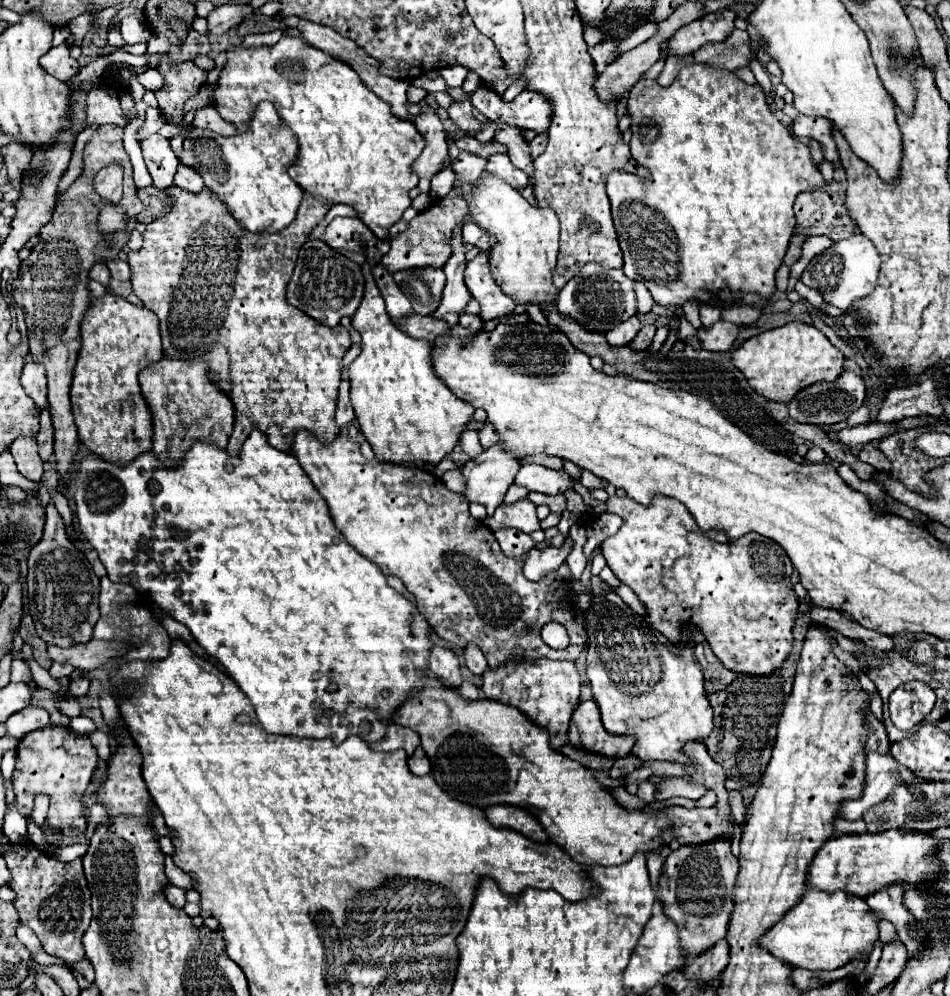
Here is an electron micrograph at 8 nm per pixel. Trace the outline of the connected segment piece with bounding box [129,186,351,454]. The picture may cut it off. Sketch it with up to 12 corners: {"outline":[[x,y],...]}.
{"outline":[[209,188],[129,252],[163,354],[293,454],[339,434],[349,330],[285,300],[329,206],[277,234]]}

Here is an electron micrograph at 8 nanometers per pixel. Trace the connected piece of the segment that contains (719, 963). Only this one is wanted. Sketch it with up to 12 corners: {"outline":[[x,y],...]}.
{"outline":[[721,940],[685,966],[697,980],[713,980],[727,966],[727,942]]}

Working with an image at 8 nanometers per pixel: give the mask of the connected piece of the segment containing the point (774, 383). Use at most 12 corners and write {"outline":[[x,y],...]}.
{"outline":[[791,322],[749,338],[731,362],[783,404],[843,372],[821,330]]}

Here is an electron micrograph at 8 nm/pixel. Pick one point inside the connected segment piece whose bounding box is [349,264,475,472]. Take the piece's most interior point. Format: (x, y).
(407, 414)

